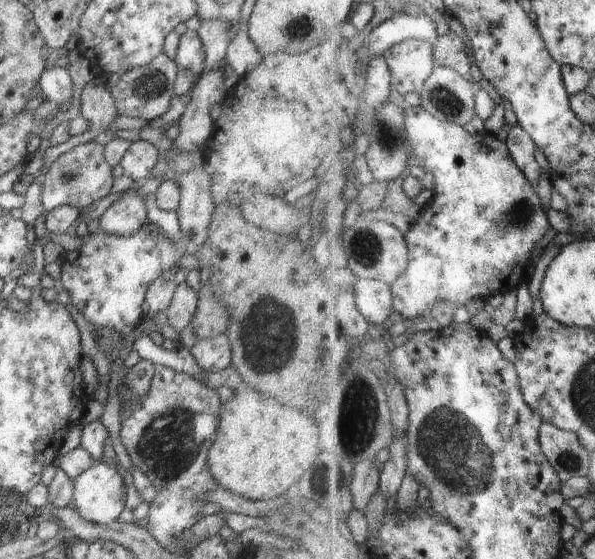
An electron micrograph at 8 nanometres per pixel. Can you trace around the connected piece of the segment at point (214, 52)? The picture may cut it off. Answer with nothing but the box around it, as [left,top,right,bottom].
[197,20,229,71]

